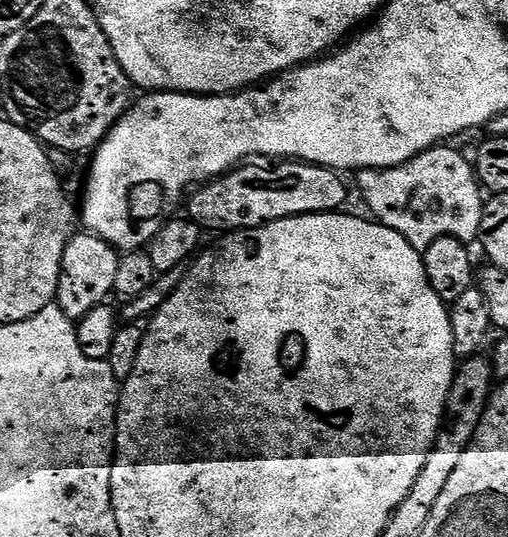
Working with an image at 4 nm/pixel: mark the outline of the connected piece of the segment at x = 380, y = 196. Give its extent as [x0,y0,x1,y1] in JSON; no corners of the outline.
[355,145,486,252]

